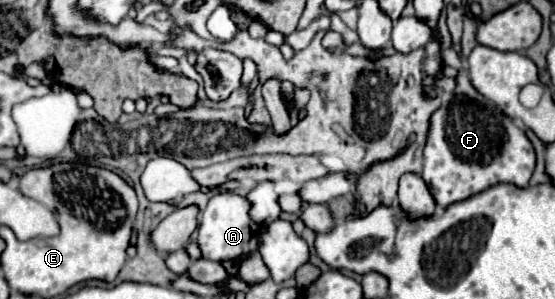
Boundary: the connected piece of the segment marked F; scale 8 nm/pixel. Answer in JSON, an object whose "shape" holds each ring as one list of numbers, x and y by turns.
{"shape":[[456,95,448,105,442,105,430,121,422,179,440,209,446,209,456,201,464,201,498,183,528,187,534,171,534,147,512,119,488,101,476,101,476,109,472,113,468,109,470,101,464,95]]}

